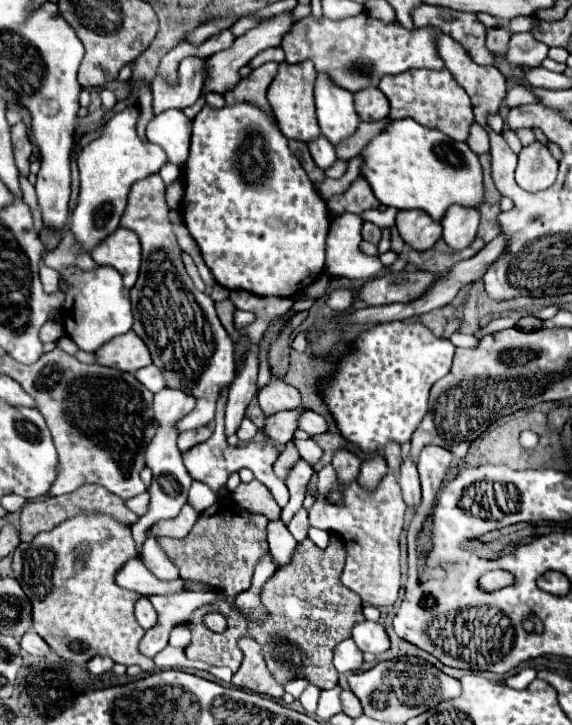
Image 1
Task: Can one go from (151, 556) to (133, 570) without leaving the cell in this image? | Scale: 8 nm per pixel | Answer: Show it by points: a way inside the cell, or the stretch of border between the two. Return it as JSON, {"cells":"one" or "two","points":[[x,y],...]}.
{"cells":"two","points":[[140,558],[142,560],[142,563],[144,563],[144,565],[150,571],[152,571],[152,573],[155,573],[160,579],[176,580],[179,578]]}

